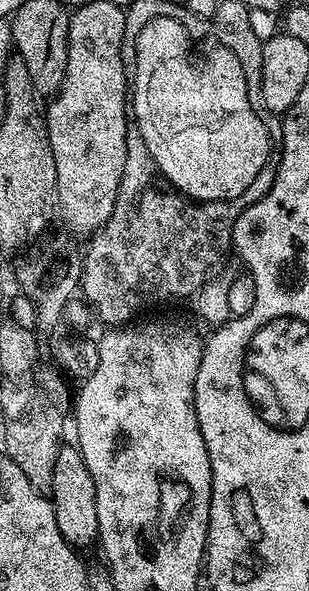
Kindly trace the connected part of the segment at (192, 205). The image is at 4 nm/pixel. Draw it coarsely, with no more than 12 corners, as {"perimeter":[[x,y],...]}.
{"perimeter":[[136,126],[116,204],[82,255],[104,325],[195,296],[280,151],[240,196],[195,202]]}

